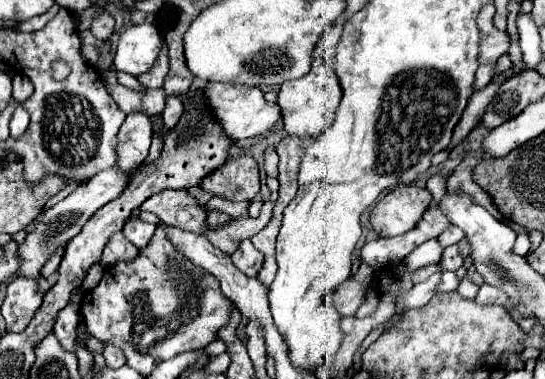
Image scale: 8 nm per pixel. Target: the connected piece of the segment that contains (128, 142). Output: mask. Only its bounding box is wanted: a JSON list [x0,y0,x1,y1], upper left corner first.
[118,110,152,170]

